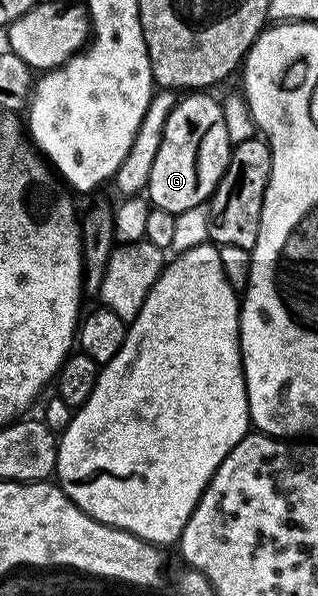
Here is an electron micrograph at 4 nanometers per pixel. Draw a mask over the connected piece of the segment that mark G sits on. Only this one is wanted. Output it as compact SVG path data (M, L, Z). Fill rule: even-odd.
M197 90L185 94L177 101L167 118L167 126L163 126L163 138L159 142L159 150L155 154L153 164L149 168L149 187L147 199L155 208L162 208L174 214L183 210L191 210L191 206L205 204L217 183L223 178L225 168L229 165L231 139L229 140L229 124L225 121L225 112L215 97Z

